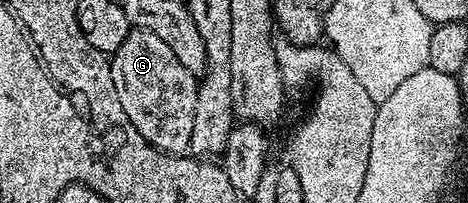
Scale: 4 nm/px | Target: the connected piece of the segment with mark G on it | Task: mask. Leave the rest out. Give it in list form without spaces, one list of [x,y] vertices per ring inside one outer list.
[[[136,28],[130,29],[127,40],[123,40],[121,47],[111,55],[109,67],[111,68],[111,76],[115,80],[115,92],[119,92],[119,104],[123,104],[123,112],[127,112],[127,120],[131,120],[131,124],[135,124],[139,136],[143,136],[143,140],[151,143],[156,150],[163,150],[166,154],[184,155],[189,150],[191,128],[195,124],[195,96],[197,95],[198,75],[192,74],[187,68],[183,68],[183,64],[179,64],[179,59],[175,56],[175,52],[171,52],[171,48],[167,48],[167,44],[163,44],[163,40],[159,40],[159,36],[155,36],[155,32]]]

